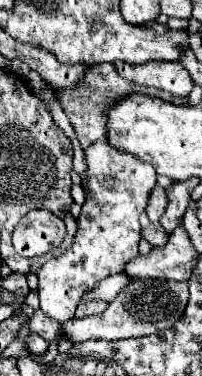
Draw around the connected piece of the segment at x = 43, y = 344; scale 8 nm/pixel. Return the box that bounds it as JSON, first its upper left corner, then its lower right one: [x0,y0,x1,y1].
[22,334,48,356]

